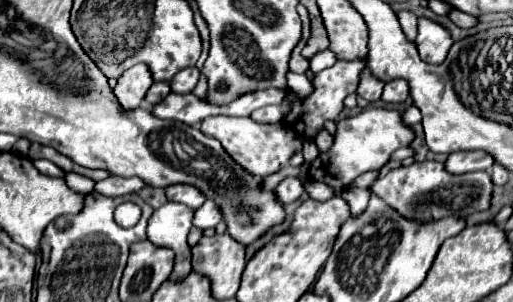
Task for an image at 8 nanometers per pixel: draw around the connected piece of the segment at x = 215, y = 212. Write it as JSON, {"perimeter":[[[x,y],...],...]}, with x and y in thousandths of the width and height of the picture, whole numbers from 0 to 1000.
{"perimeter":[[[400,666],[396,685],[388,685],[388,692],[380,699],[376,752],[407,758],[407,752],[419,752],[427,732],[431,732],[431,699],[423,692],[423,679],[419,679],[415,666]]]}

